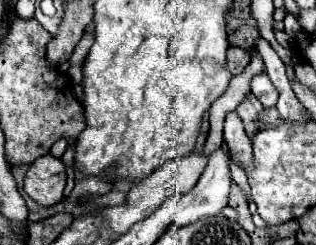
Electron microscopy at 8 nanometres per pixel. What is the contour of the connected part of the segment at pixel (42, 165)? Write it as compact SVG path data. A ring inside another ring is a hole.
M52 155L38 157L24 179L24 191L40 205L54 205L62 199L66 187L64 163Z

